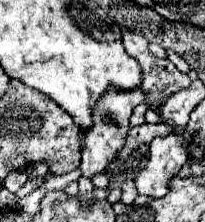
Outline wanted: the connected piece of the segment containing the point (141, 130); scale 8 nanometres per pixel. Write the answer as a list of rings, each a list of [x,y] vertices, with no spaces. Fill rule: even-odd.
[[[143,123],[139,127],[129,129],[129,139],[127,139],[125,147],[119,151],[117,159],[105,171],[111,175],[111,183],[109,183],[111,193],[107,199],[115,199],[115,203],[119,201],[121,183],[127,179],[133,179],[139,173],[139,169],[143,169],[143,165],[147,163],[151,141],[155,137],[171,135],[173,131],[175,131],[175,127],[167,125],[167,123],[159,123],[159,125]]]

